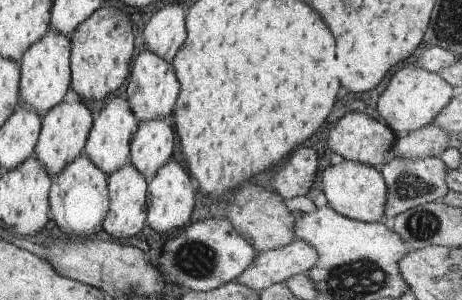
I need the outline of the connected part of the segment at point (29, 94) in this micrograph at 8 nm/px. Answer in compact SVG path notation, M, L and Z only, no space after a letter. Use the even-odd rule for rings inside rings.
M47 30L38 42L28 48L20 61L19 93L21 104L45 115L59 104L69 87L69 37Z

